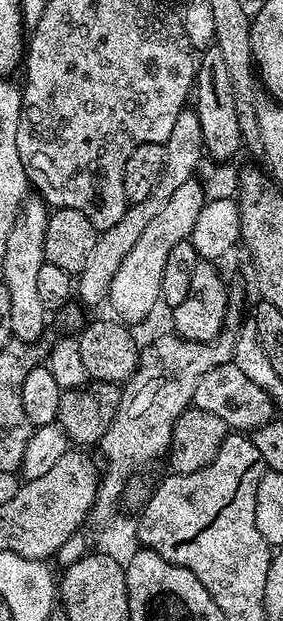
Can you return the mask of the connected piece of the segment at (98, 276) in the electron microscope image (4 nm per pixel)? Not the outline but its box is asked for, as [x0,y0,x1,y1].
[75,116,202,306]

